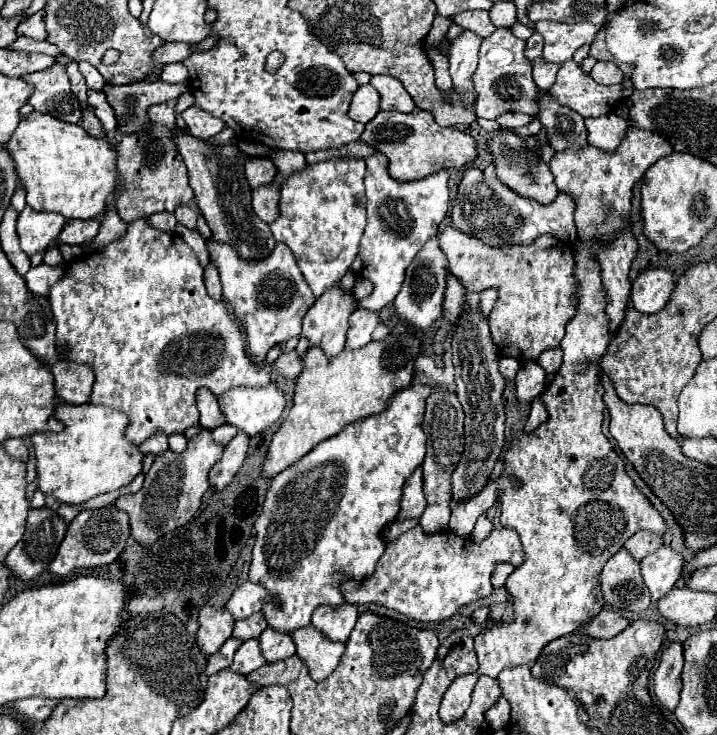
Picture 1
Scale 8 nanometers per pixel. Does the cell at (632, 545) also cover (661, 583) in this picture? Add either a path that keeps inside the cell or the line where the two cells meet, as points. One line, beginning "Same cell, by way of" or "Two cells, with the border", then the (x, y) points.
Two cells, with the border (640, 561), (643, 560), (645, 556), (652, 554), (653, 552), (655, 552), (656, 549), (659, 549), (664, 545)

